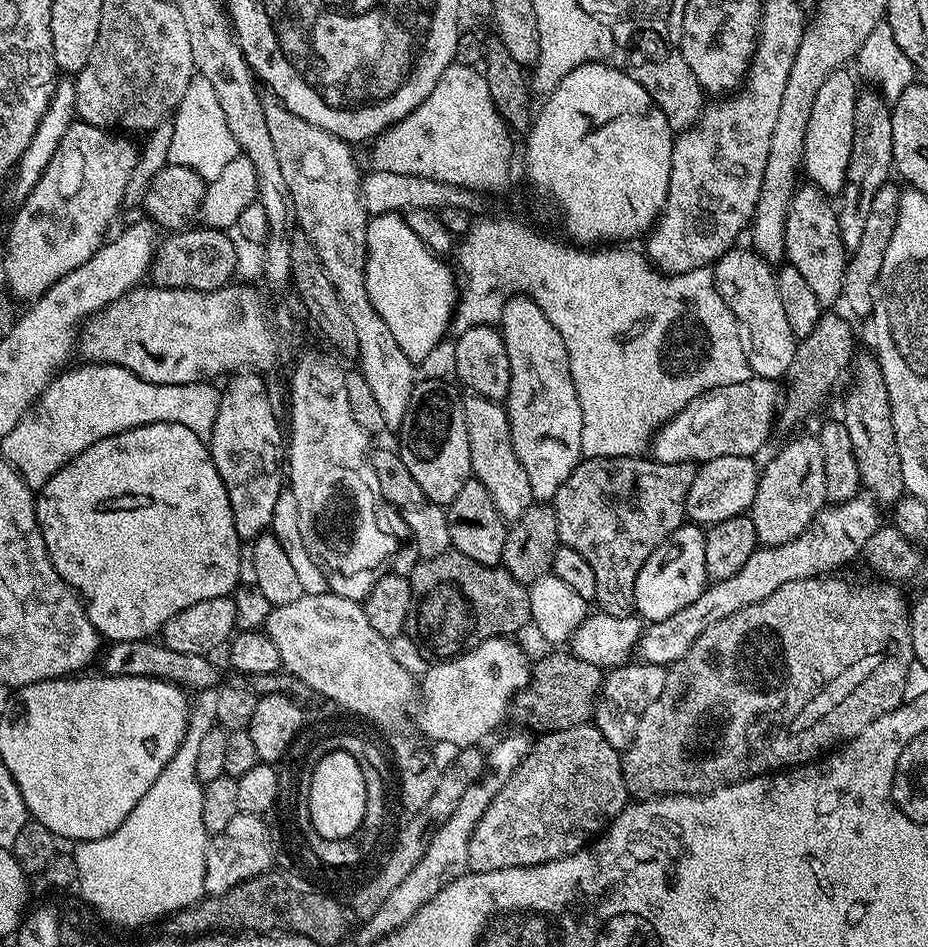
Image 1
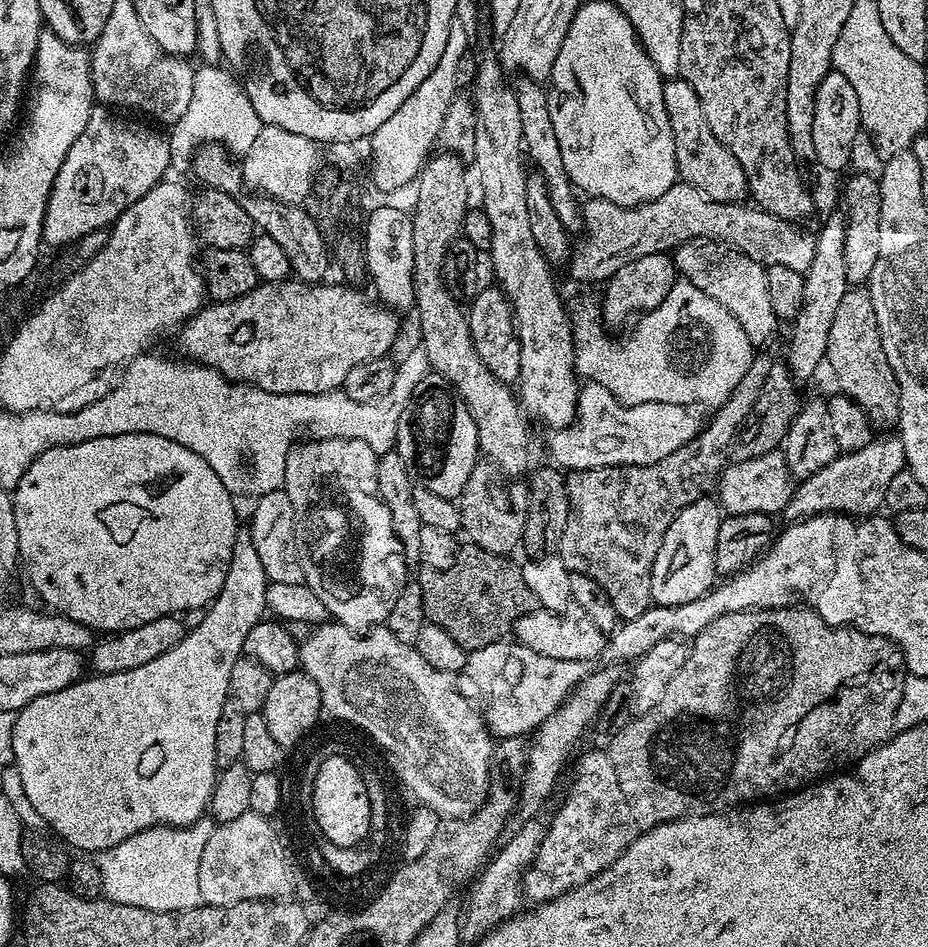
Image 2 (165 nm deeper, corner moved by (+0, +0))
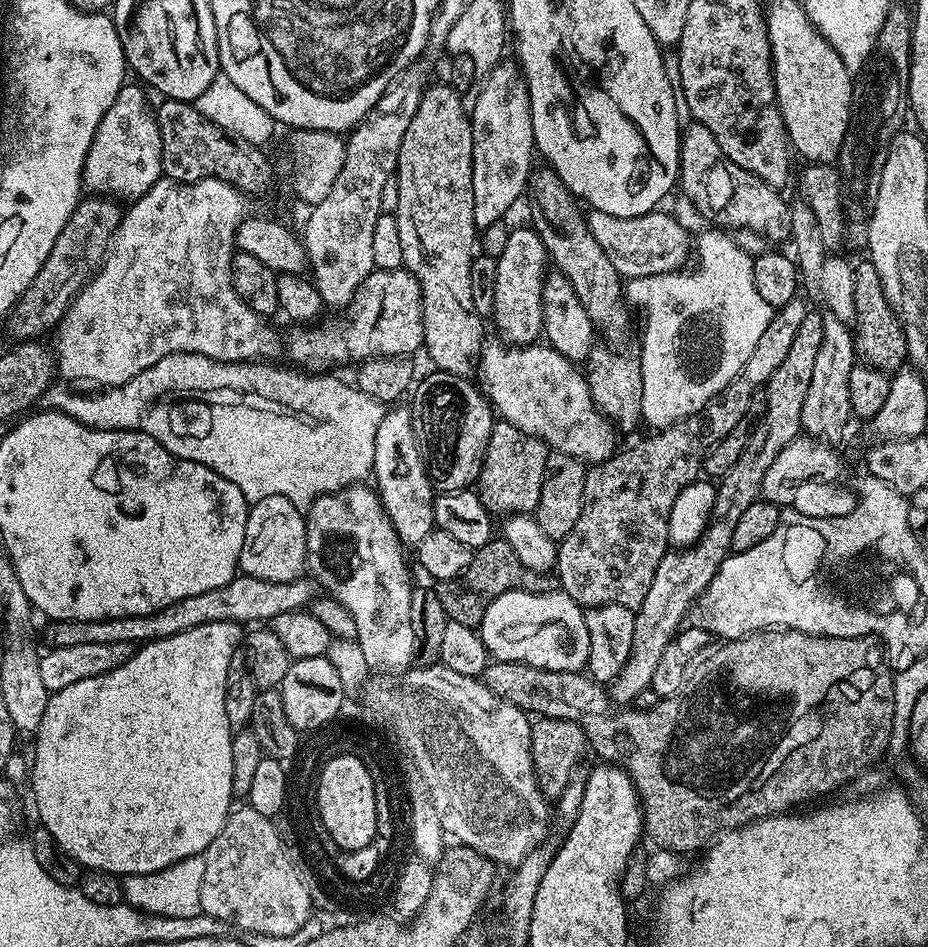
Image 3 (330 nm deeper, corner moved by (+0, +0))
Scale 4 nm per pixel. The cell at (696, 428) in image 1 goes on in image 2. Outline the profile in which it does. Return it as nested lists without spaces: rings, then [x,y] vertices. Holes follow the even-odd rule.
[[[585,383],[580,389],[580,397],[576,403],[576,418],[566,428],[558,428],[547,433],[548,452],[552,455],[551,463],[561,470],[594,470],[598,466],[650,466],[654,462],[662,462],[674,454],[674,450],[682,450],[686,442],[698,435],[702,427],[701,409],[687,404],[671,404],[670,402],[642,402],[641,404],[623,404],[606,386]]]

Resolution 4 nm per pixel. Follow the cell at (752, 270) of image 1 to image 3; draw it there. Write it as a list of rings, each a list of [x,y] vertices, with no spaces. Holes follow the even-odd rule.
[[[595,210],[587,213],[590,234],[594,234],[598,246],[606,250],[606,258],[614,262],[614,270],[618,270],[621,278],[633,276],[643,281],[649,276],[683,269],[689,263],[694,248],[693,237],[688,237],[687,230],[664,211],[653,210],[634,218],[614,218],[614,214],[602,214]]]

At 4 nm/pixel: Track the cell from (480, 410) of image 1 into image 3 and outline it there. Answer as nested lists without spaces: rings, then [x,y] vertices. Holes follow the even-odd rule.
[[[433,83],[425,87],[418,110],[411,120],[402,146],[394,183],[398,190],[398,238],[402,242],[403,267],[418,282],[422,294],[423,351],[441,372],[453,372],[467,377],[477,363],[480,349],[485,343],[485,321],[474,310],[474,294],[470,290],[470,270],[478,248],[478,229],[474,222],[474,174],[472,173],[472,121],[465,101],[451,83]]]

